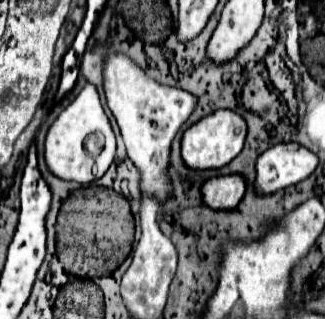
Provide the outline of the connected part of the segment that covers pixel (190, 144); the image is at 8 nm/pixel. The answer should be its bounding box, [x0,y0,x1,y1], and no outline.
[182,109,246,169]

